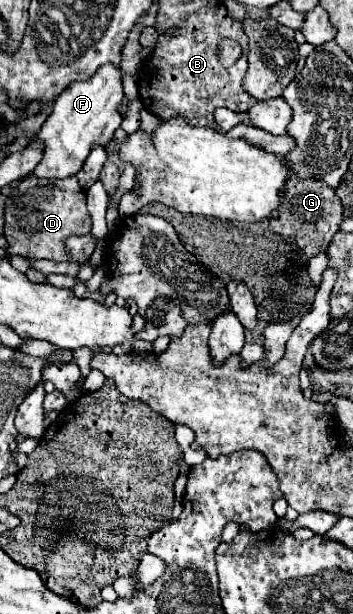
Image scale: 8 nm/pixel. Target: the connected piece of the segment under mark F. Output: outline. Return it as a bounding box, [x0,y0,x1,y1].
[33,63,123,179]

